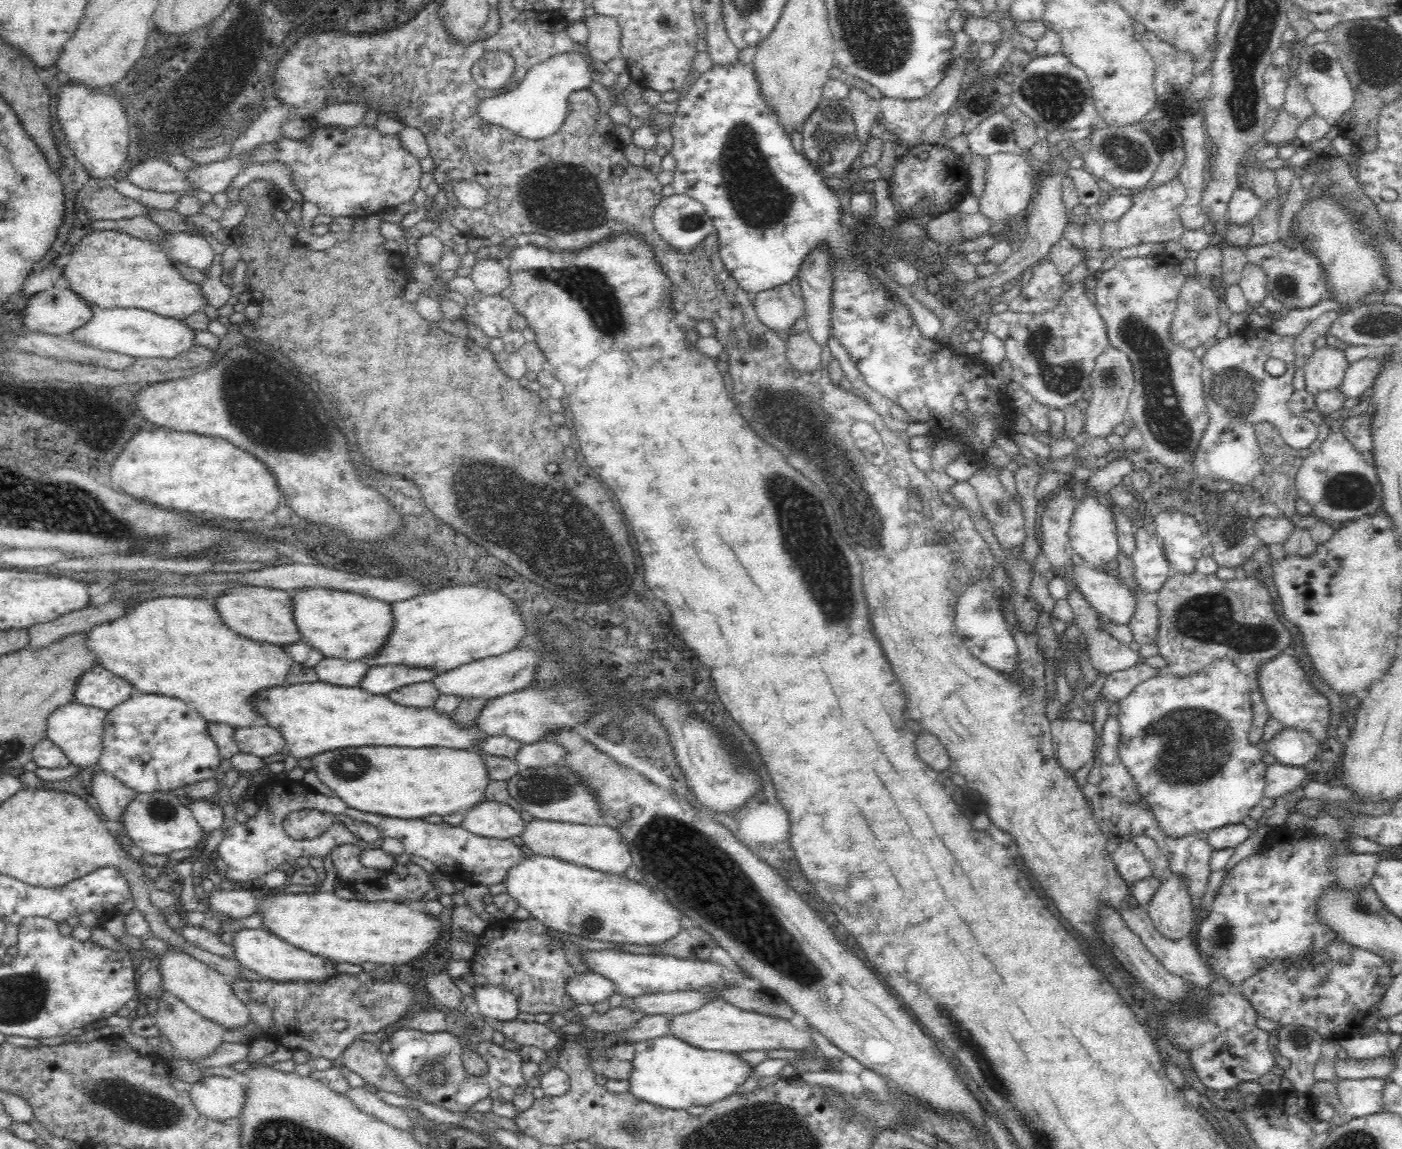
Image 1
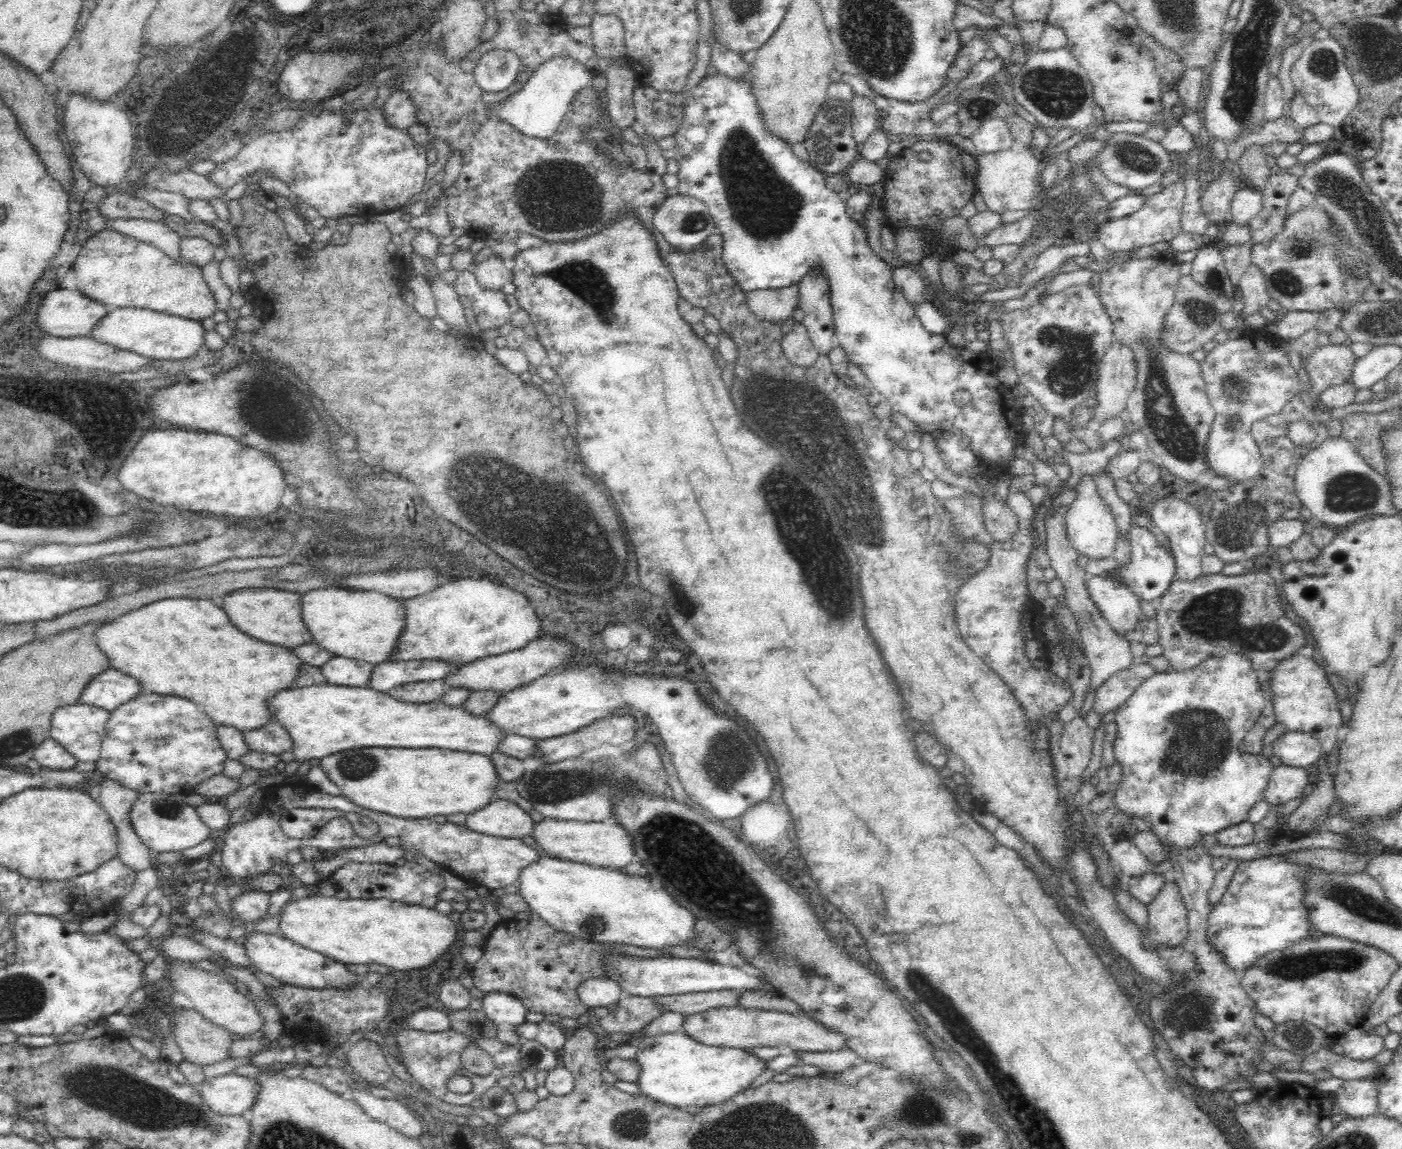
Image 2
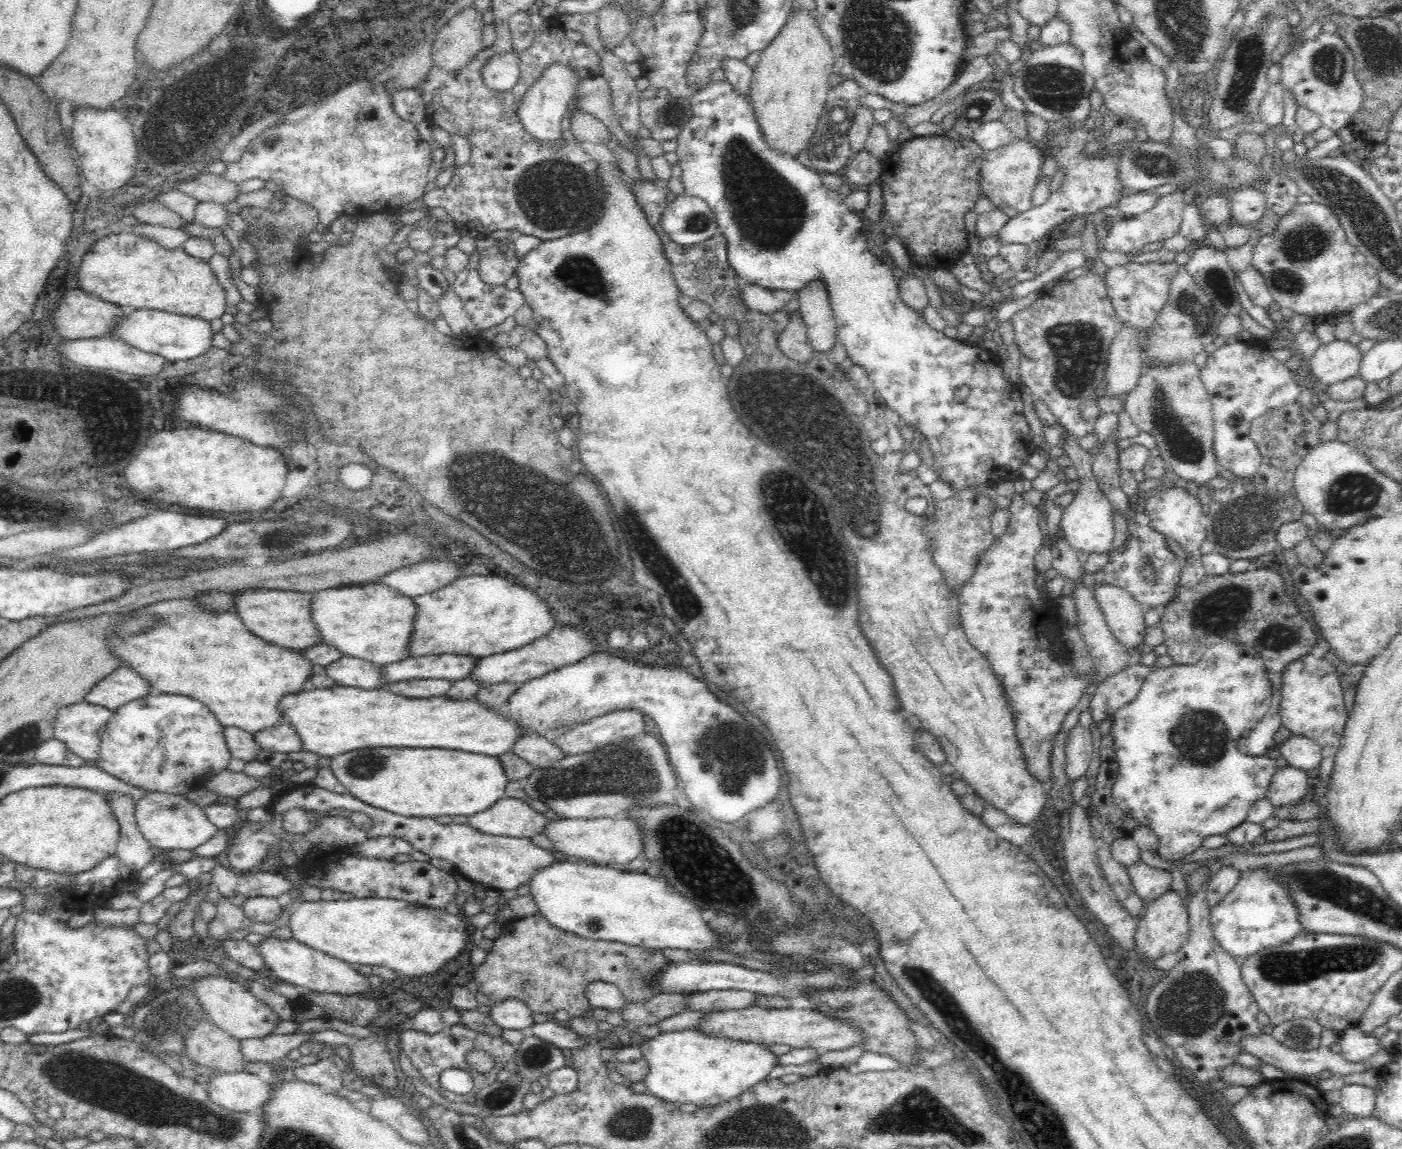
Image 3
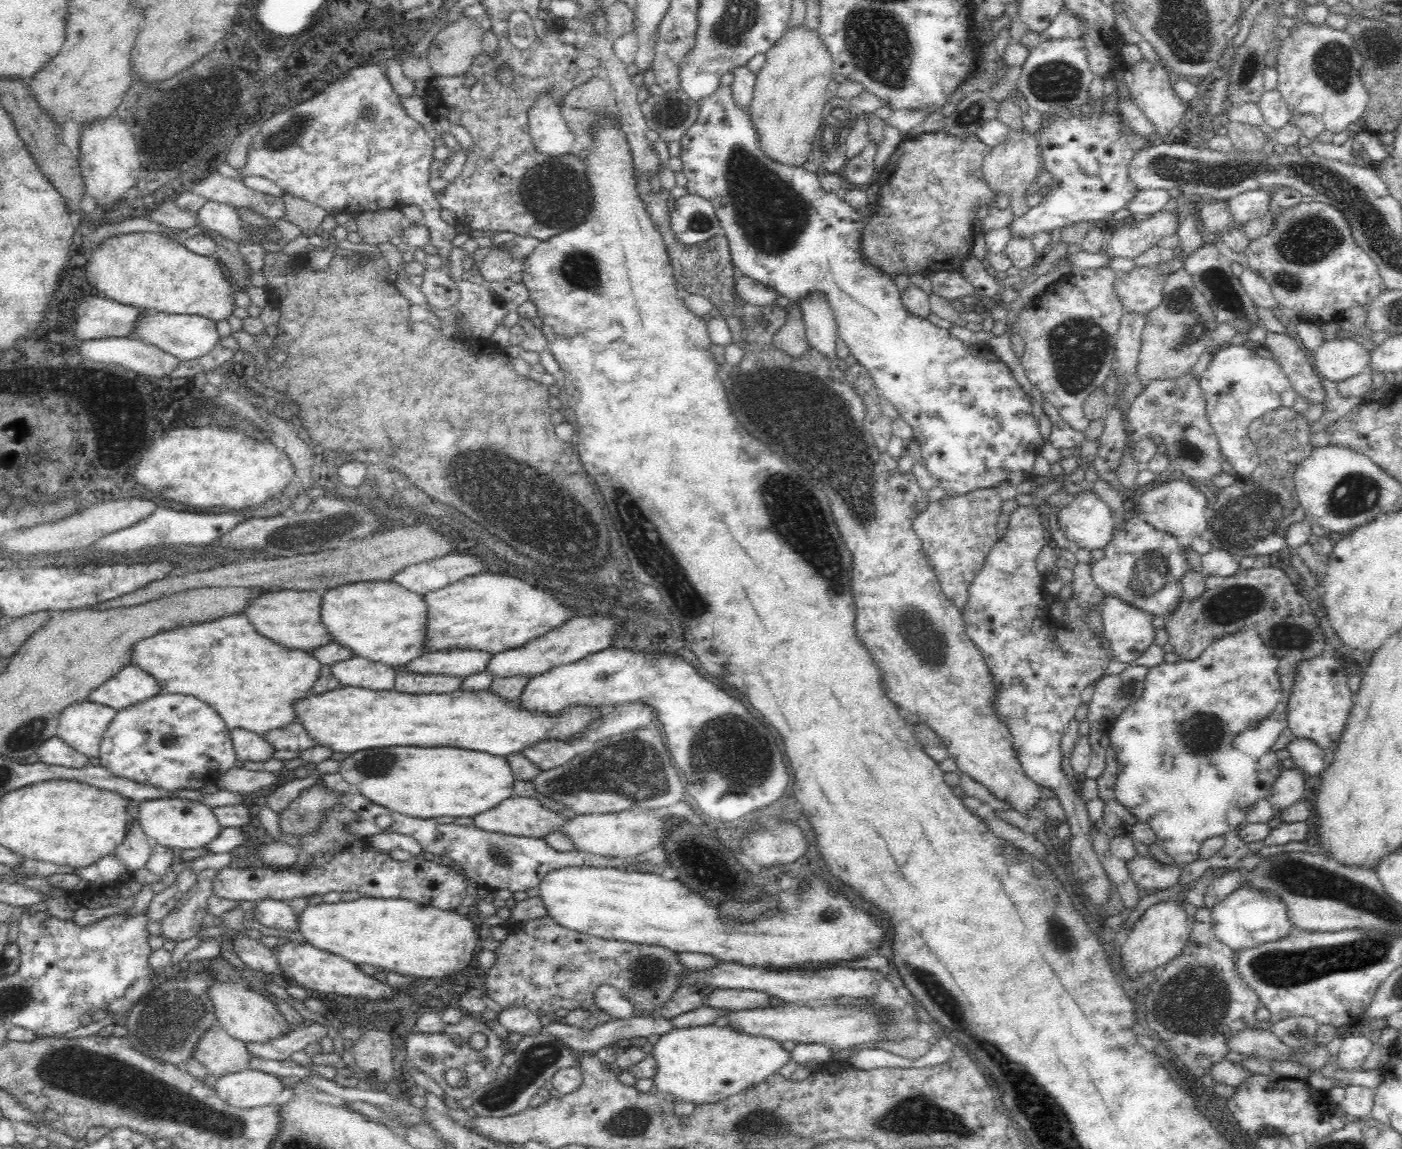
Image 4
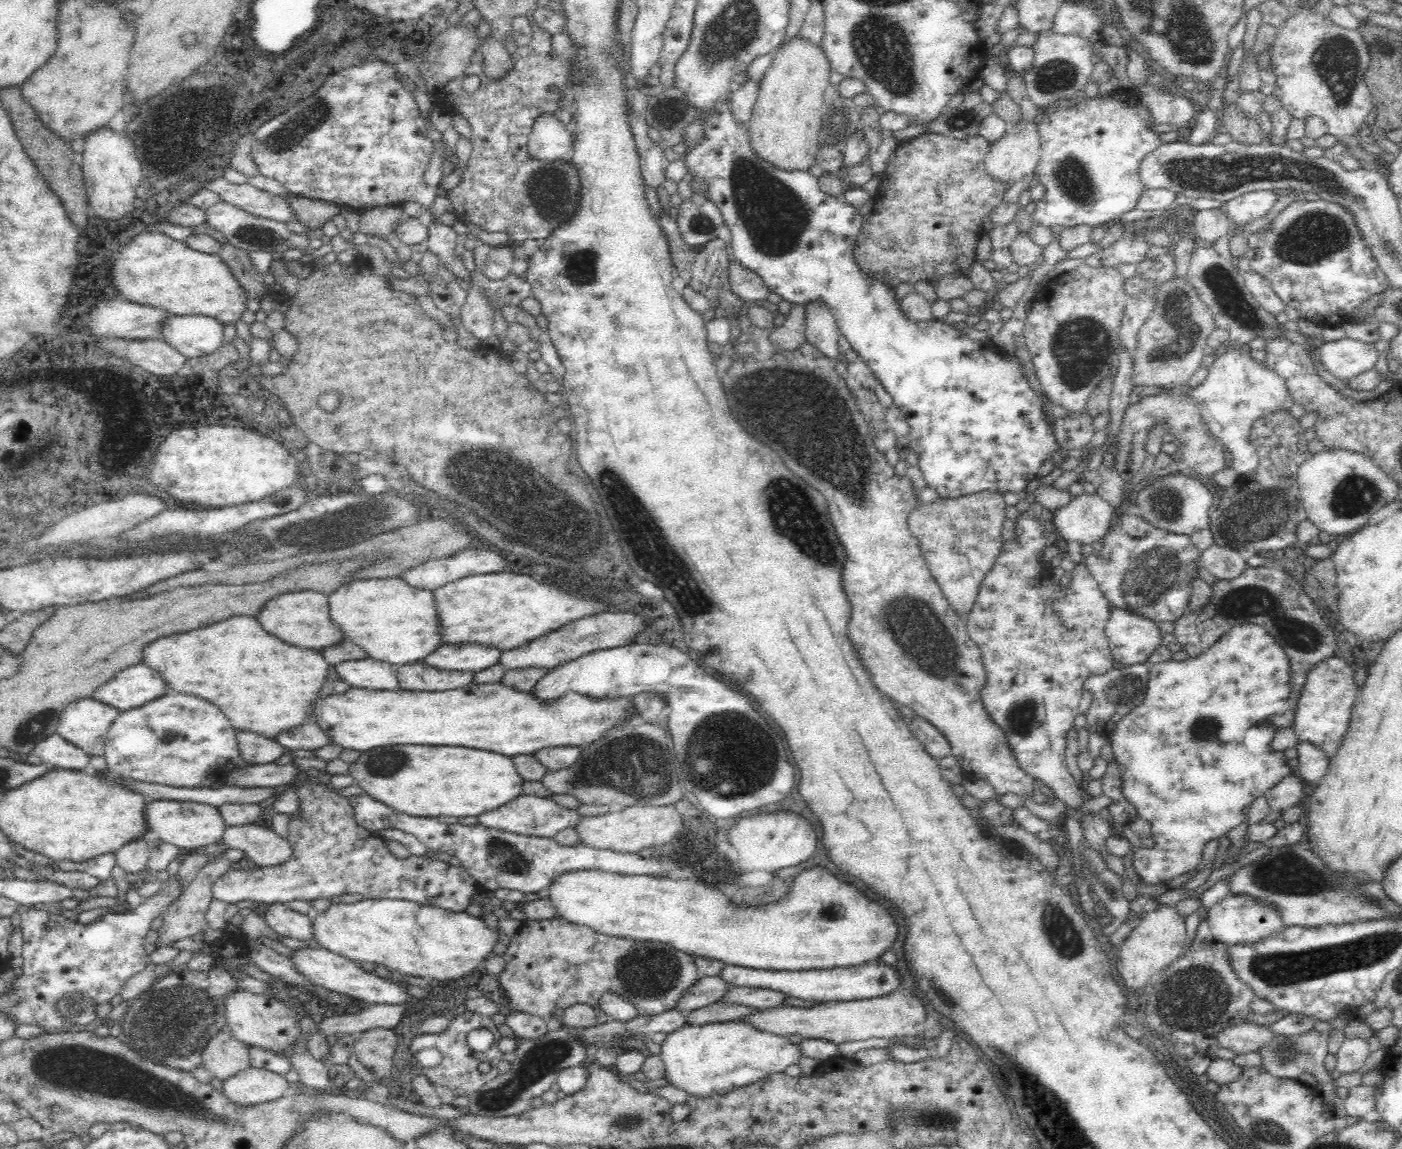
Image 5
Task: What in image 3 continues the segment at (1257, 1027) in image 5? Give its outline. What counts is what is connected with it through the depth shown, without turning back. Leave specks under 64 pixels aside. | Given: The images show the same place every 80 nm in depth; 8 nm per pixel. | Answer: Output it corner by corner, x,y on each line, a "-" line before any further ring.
1260,1031
1260,1034
1252,1034
1252,1036
1240,1038
1240,1042
1236,1044
1238,1044
1242,1053
1251,1054
1261,1061
1273,1064
1283,1072
1302,1074
1306,1077
1318,1076
1324,1070
1330,1070
1334,1077
1346,1077
1371,1070
1368,1063
1352,1064
1351,1062
1346,1062
1339,1053
1331,1052
1330,1048
1319,1046
1319,1048
1306,1051
1290,1049
1288,1046
1275,1040
1272,1034
1264,1034
1262,1031

